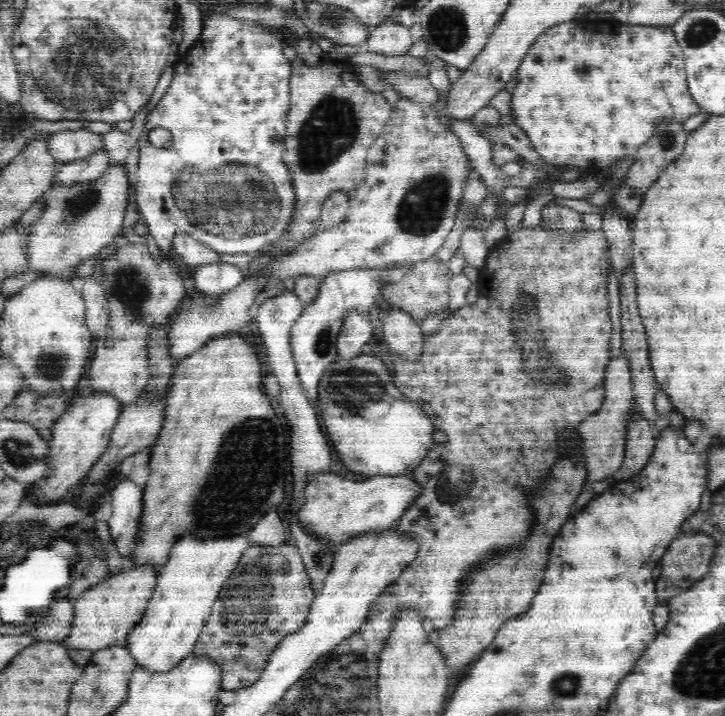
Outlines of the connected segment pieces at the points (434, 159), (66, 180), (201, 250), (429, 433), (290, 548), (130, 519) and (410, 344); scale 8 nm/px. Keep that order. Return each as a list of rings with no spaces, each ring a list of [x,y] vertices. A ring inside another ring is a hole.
[[[410,99],[399,100],[391,109],[389,120],[382,131],[382,134],[375,140],[375,143],[370,147],[369,155],[367,156],[366,169],[364,171],[363,180],[355,186],[355,188],[348,193],[349,195],[349,211],[346,214],[345,220],[340,224],[334,226],[332,229],[321,230],[313,237],[306,239],[292,254],[284,257],[274,266],[274,273],[281,277],[281,280],[296,280],[300,276],[316,276],[322,278],[328,272],[335,272],[340,269],[352,269],[355,267],[389,267],[390,265],[401,265],[402,263],[410,263],[412,268],[416,266],[417,262],[428,260],[434,257],[438,248],[444,244],[444,240],[450,230],[454,228],[456,220],[456,212],[458,212],[459,201],[463,199],[464,186],[466,180],[470,176],[471,162],[464,147],[460,142],[460,137],[449,128],[443,128],[441,122],[438,120],[438,109],[436,107],[427,106],[426,103],[411,102]]]
[[[104,147],[97,148],[89,157],[78,161],[69,161],[56,169],[54,184],[60,187],[87,183],[102,176],[103,170],[110,164],[109,154]]]
[[[178,234],[173,240],[172,253],[183,265],[198,266],[220,263],[218,252],[207,244],[200,243],[190,235]]]
[[[360,354],[352,358],[339,358],[324,370],[319,381],[317,390],[319,410],[326,422],[334,454],[356,475],[365,475],[369,478],[408,475],[435,446],[432,420],[422,412],[421,405],[406,398],[405,393],[393,383],[392,376],[384,362],[374,356]]]
[[[292,543],[278,546],[254,544],[241,558],[214,601],[209,619],[202,629],[192,652],[206,653],[221,667],[222,684],[226,690],[238,690],[252,686],[268,666],[269,656],[281,640],[305,626],[310,608],[314,603],[315,590],[310,587],[310,579],[302,561],[300,550]]]
[[[131,477],[111,491],[112,514],[107,520],[109,532],[123,558],[130,558],[139,532],[143,507],[143,487]]]
[[[387,308],[388,315],[384,319],[384,340],[388,342],[386,346],[387,352],[396,353],[400,358],[416,360],[422,356],[424,335],[422,334],[421,327],[414,322],[414,319],[406,312],[397,310],[396,308]]]

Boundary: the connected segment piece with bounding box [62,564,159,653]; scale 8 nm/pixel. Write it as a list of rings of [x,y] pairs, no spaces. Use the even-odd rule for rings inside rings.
[[[136,565],[129,572],[112,574],[75,600],[73,625],[62,642],[69,650],[90,650],[92,653],[107,645],[126,645],[132,628],[145,615],[152,598],[159,570],[156,565]]]

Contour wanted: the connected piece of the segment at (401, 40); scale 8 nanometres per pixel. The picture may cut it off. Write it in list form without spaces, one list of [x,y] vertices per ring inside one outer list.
[[[392,19],[371,27],[366,41],[370,52],[386,55],[404,55],[414,42],[410,28]]]

